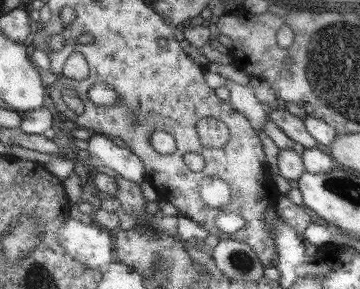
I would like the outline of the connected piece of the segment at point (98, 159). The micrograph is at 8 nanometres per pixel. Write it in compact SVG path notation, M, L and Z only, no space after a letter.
M91 133L87 142L90 146L88 168L108 167L118 176L138 185L148 179L142 161L131 150L118 147L110 137Z

